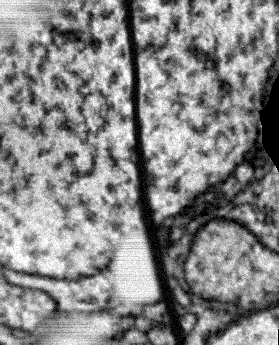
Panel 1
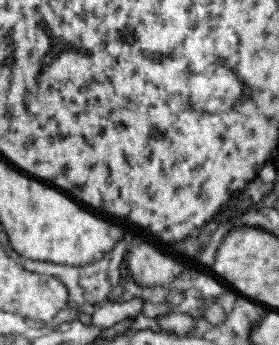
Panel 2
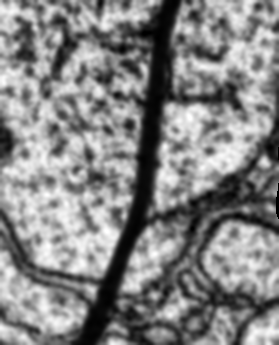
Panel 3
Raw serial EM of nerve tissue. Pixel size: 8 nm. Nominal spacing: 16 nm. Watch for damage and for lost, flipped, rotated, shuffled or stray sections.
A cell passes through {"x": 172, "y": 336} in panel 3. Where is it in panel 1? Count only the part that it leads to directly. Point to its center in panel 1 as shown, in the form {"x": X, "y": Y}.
{"x": 159, "y": 338}

